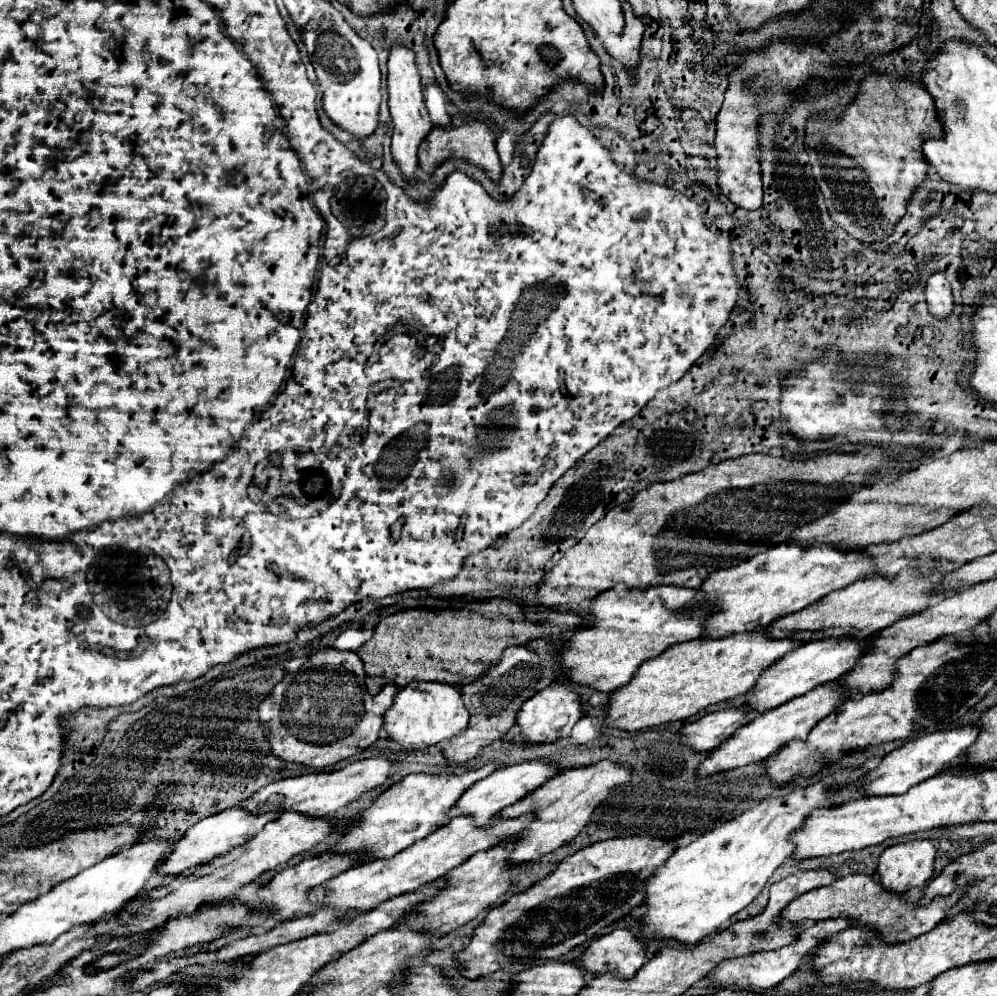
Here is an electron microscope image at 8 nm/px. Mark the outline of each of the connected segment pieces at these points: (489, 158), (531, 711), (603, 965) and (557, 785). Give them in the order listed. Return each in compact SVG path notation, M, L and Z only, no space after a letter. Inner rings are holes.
M467 120L461 126L455 126L455 124L451 124L451 126L433 126L431 132L419 144L419 166L427 174L431 174L437 164L441 164L443 160L453 158L453 156L459 156L467 162L473 162L473 164L485 168L493 180L499 180L499 172L503 170L503 166L499 162L499 154L495 150L495 136L493 136L491 128L481 120Z
M553 682L551 686L543 688L535 696L523 702L519 714L517 714L517 726L523 734L523 740L531 742L551 742L557 738L567 738L571 734L571 728L575 722L583 716L583 708L579 702L579 696L563 682Z
M625 928L613 930L593 940L579 962L591 974L615 972L617 976L635 976L645 964L645 940Z
M601 760L583 768L569 768L559 776L551 778L547 784L543 784L543 788L531 792L531 796L519 800L519 804L511 804L511 808L503 808L503 812L499 814L501 818L517 818L521 814L535 812L533 824L517 836L519 840L515 850L511 852L511 862L521 864L521 862L537 860L537 856L549 854L555 848L571 842L589 824L597 804L607 800L617 786L627 784L629 780L631 780L629 766L611 760Z

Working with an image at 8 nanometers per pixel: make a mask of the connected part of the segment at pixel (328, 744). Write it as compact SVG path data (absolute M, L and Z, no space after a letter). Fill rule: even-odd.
M333 648L317 650L297 672L285 674L285 678L259 704L259 718L273 754L287 762L299 762L303 766L313 768L327 768L371 746L379 738L385 712L393 706L397 684L389 682L379 694L369 694L365 688L365 678L367 676L363 670L363 662L355 652L337 652Z

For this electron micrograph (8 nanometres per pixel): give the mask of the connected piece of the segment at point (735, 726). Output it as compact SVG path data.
M739 704L737 708L725 708L703 716L693 724L685 724L681 728L683 744L695 748L697 752L709 752L733 736L741 726L749 724L755 716L753 708L747 704Z

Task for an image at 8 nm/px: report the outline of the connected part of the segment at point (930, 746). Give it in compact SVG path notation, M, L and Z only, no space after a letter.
M965 724L965 726L953 728L953 730L937 730L937 732L931 732L921 738L905 742L901 748L885 754L881 764L867 774L867 776L871 776L871 784L867 784L867 794L869 796L903 794L909 788L913 788L915 784L945 772L953 760L967 754L969 746L977 740L977 734L979 734L977 724Z

